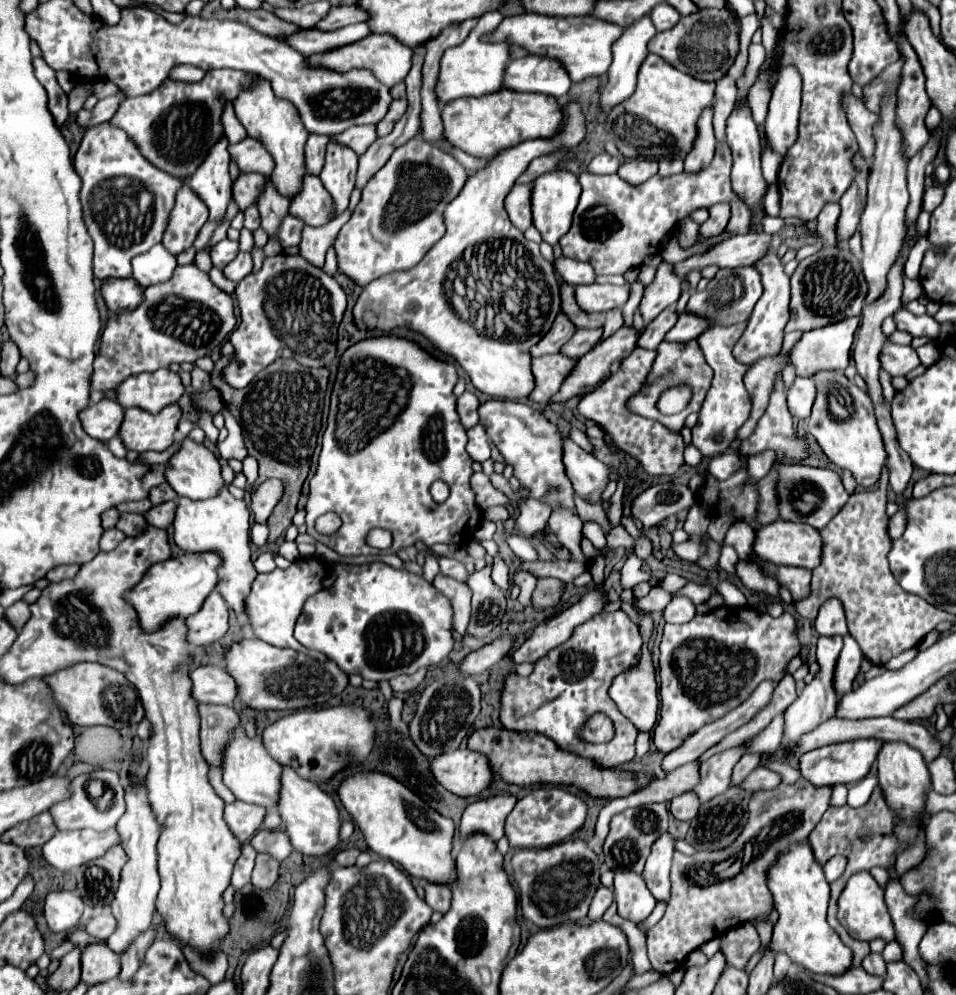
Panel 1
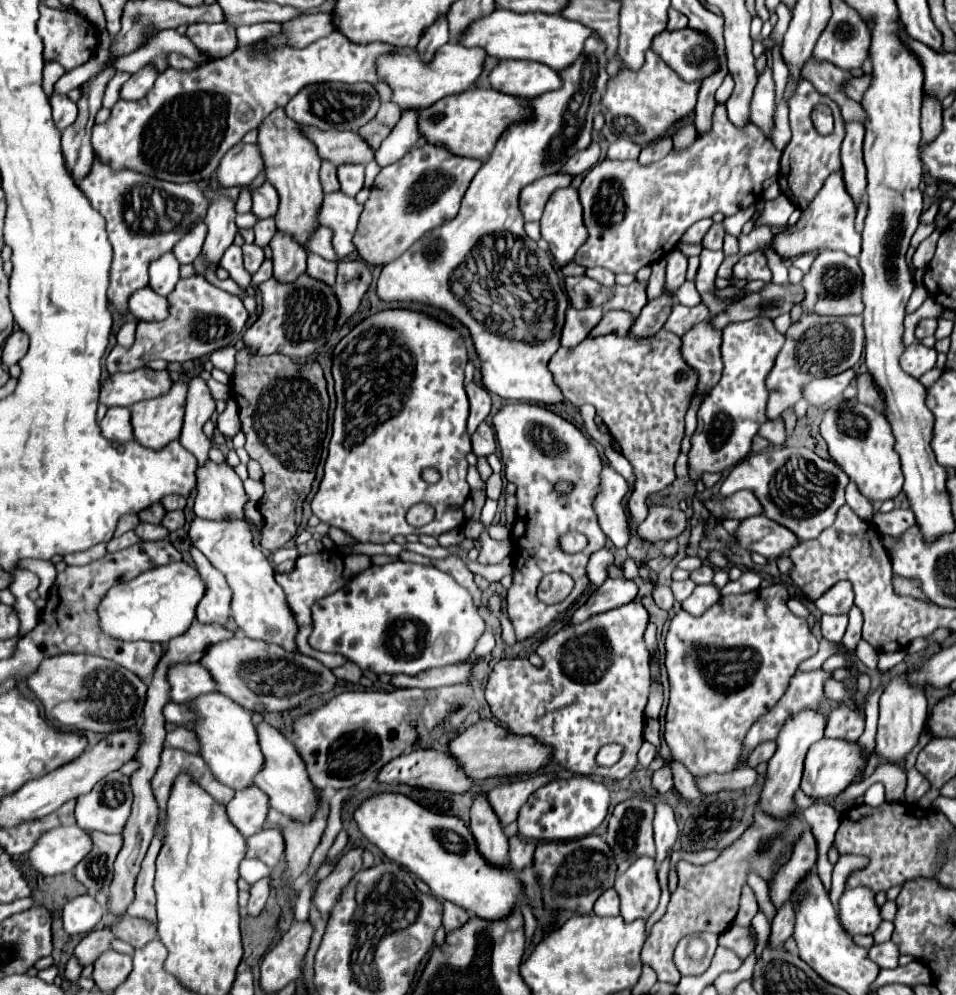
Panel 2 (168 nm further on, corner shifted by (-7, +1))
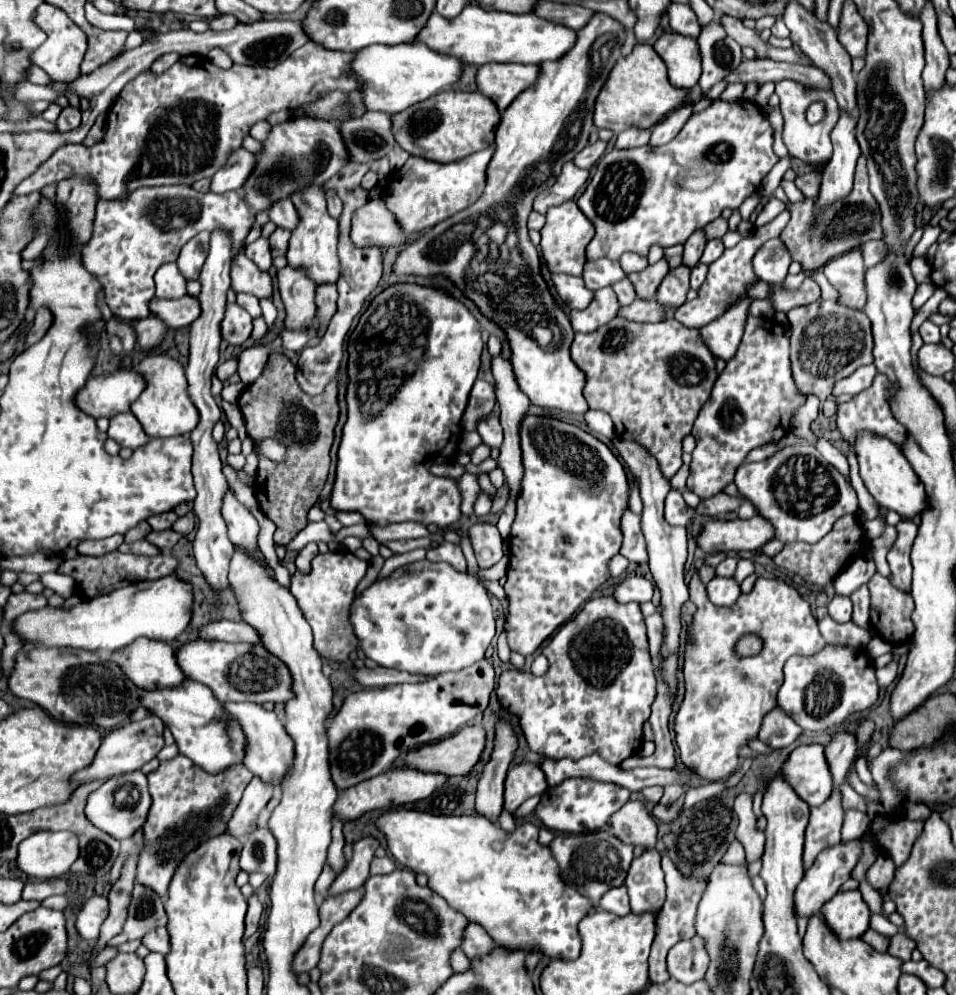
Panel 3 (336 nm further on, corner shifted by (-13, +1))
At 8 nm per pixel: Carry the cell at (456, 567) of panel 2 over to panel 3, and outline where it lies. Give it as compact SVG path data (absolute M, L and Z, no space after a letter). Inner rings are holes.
M444 541L440 547L430 549L426 555L428 561L446 561L450 563L454 569L458 571L466 571L466 559L462 555L462 549L456 543L448 543Z

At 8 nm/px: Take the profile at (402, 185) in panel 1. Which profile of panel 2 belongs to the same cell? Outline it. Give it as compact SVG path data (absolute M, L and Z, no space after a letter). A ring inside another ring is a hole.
M426 143L426 145L412 149L400 161L384 167L374 181L370 199L364 203L364 211L358 221L358 229L354 235L354 247L358 251L358 257L362 261L366 261L370 267L388 265L392 259L398 259L404 251L408 251L408 247L412 247L412 243L416 243L416 239L420 239L424 233L452 221L458 213L460 201L462 201L470 181L476 175L476 171L480 169L480 165L482 165L482 161L458 157L458 155L450 153L444 145Z

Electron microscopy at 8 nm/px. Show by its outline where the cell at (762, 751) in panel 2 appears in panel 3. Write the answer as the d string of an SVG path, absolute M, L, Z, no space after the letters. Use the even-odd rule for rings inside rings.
M774 707L766 719L762 721L760 727L760 741L766 743L770 749L784 749L788 747L798 735L802 733L802 729L786 715L786 711L782 711L782 707Z

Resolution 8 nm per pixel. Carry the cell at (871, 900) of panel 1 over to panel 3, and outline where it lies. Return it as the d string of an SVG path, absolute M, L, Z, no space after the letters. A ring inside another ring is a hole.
M840 891L822 905L820 915L838 939L860 937L870 923L870 909L860 891Z

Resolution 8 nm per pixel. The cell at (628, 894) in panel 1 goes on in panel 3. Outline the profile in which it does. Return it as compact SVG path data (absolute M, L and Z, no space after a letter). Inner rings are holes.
M648 849L636 857L628 869L624 885L628 887L632 913L660 909L666 901L666 883L664 871L660 867L660 853L656 849Z

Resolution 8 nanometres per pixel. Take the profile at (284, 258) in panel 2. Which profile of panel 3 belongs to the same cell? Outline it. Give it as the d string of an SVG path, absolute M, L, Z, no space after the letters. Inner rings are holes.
M284 267L278 271L278 285L280 285L282 303L286 307L286 321L284 321L286 329L302 331L302 329L310 327L310 323L316 315L314 281L310 281L298 269Z

